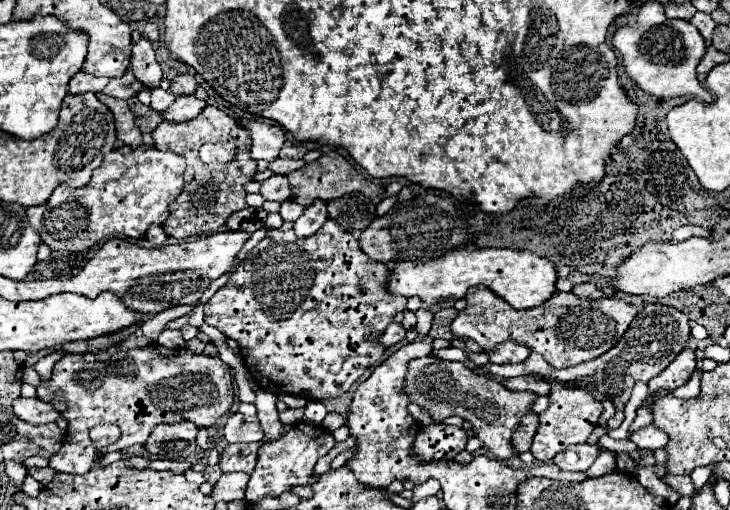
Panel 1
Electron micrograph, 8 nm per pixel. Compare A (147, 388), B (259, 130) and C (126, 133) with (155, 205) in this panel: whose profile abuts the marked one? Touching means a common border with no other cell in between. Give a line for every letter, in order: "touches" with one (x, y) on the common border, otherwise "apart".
A: apart
B: apart
C: touches (132, 147)

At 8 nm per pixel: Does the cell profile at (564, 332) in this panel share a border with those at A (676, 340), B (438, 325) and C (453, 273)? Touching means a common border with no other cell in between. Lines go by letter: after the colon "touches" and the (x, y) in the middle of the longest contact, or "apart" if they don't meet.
A: touches (588, 359)
B: touches (451, 324)
C: touches (505, 300)

